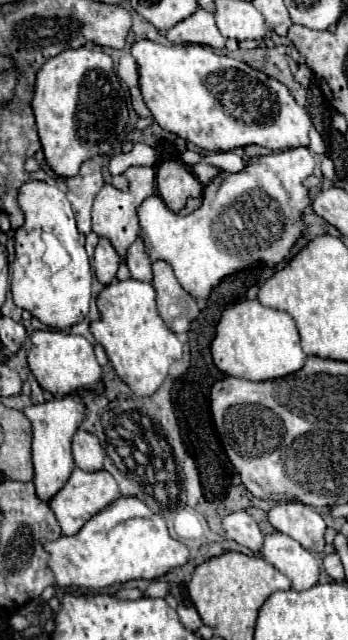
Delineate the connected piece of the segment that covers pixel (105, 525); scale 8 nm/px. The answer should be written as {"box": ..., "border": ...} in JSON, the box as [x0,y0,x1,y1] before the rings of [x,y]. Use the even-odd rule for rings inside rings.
{"box":[44,497,190,589],"border":[[[118,497],[86,521],[76,535],[48,541],[44,549],[50,553],[50,569],[58,587],[78,585],[86,589],[102,589],[130,579],[150,581],[190,559],[186,545],[170,537],[164,517],[148,509],[138,497]]]}

